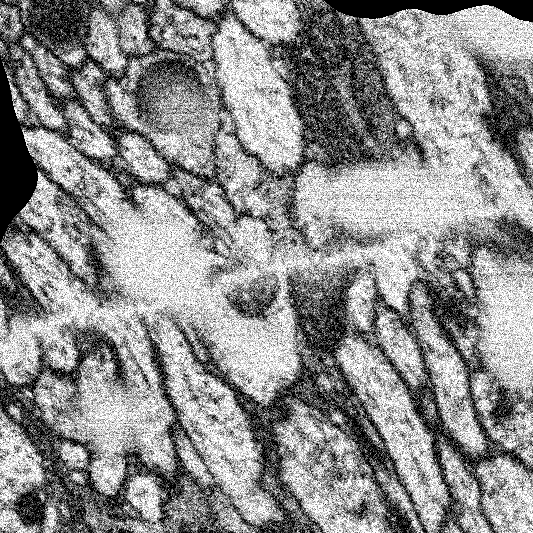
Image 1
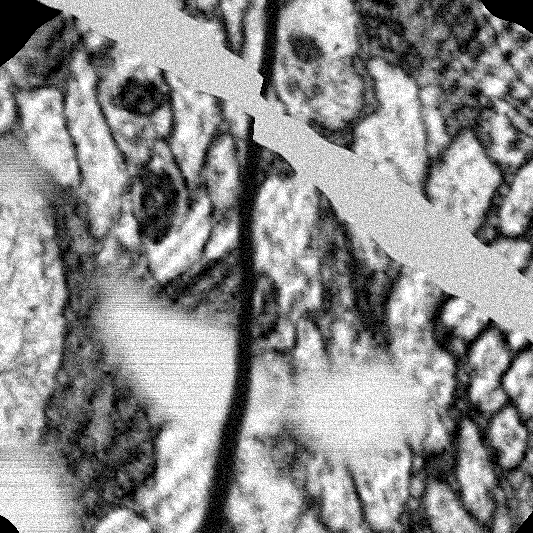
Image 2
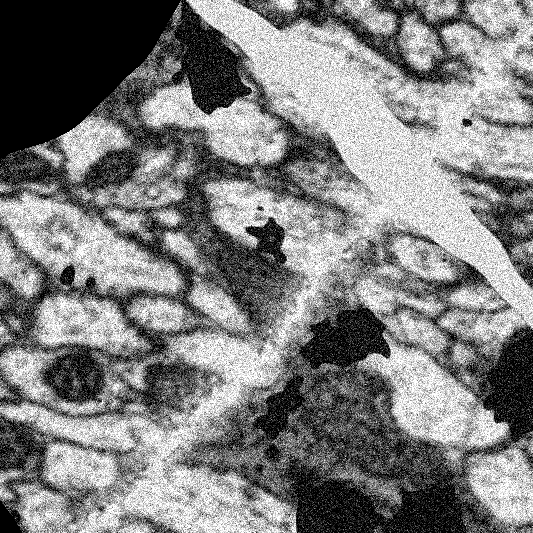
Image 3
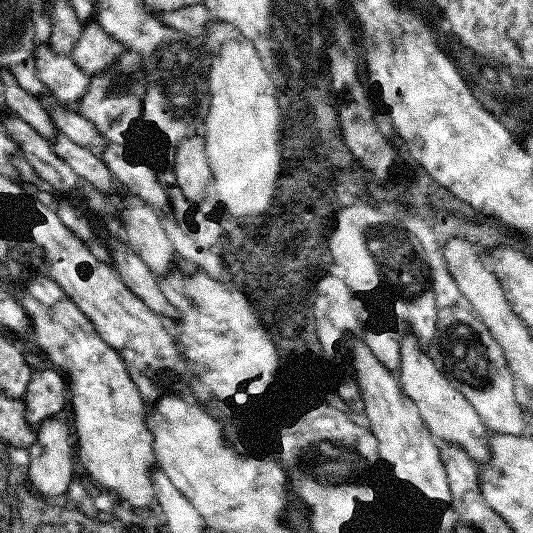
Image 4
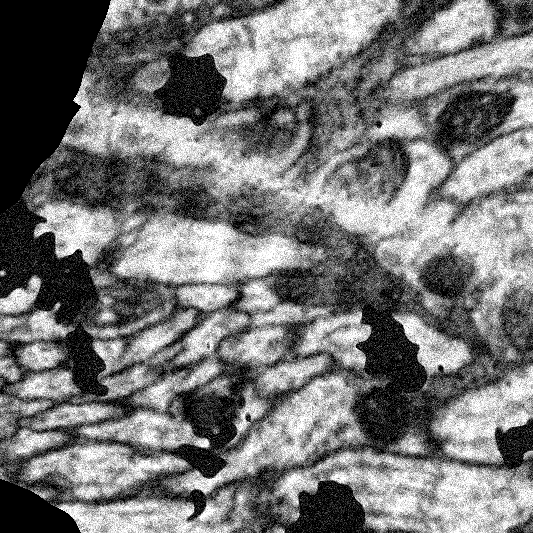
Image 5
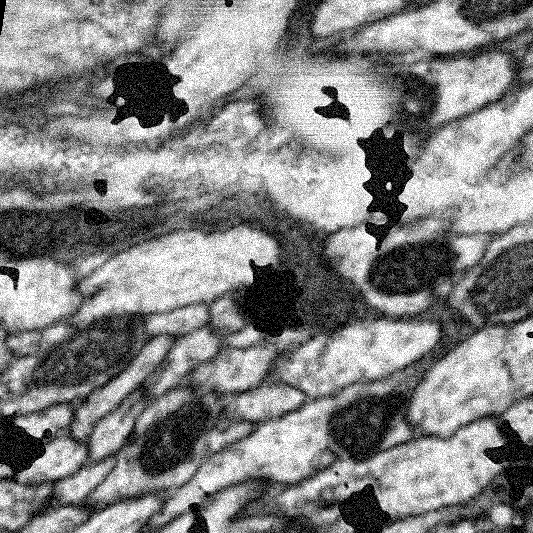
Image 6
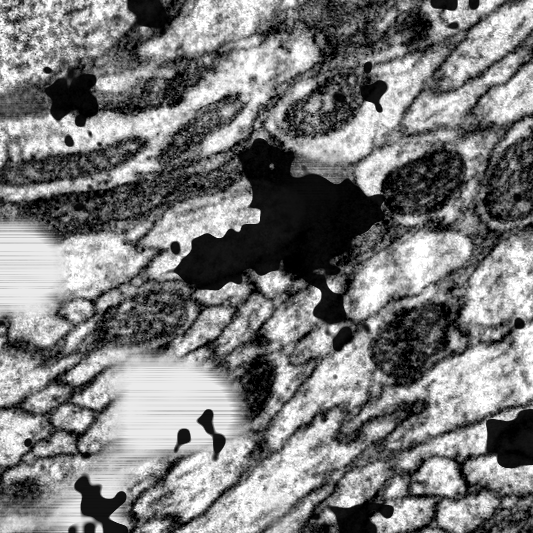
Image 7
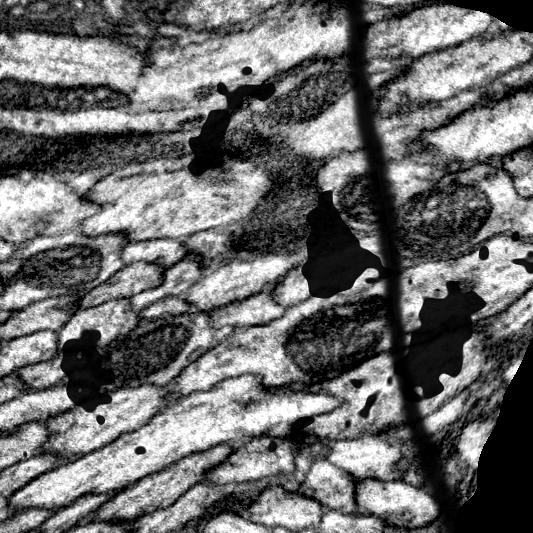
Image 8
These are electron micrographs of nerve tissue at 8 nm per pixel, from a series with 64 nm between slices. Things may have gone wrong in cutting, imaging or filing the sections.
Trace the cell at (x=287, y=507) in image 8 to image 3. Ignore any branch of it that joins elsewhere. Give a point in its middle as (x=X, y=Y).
(x=469, y=44)

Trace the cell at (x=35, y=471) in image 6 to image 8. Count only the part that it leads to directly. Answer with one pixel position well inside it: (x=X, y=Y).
(x=29, y=349)

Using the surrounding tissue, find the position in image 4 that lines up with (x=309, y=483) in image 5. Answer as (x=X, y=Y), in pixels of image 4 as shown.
(x=88, y=341)

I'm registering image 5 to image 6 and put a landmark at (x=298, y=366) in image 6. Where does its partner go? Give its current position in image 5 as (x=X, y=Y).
(x=341, y=335)

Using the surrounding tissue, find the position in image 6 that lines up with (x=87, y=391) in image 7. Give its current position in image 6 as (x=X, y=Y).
(x=36, y=422)

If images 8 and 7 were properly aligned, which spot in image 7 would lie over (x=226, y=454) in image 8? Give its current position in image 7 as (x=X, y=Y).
(x=340, y=484)

